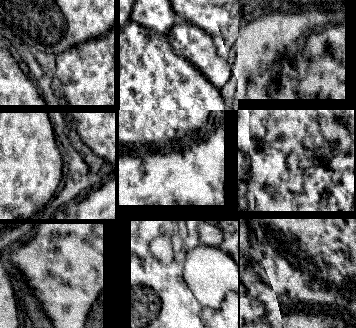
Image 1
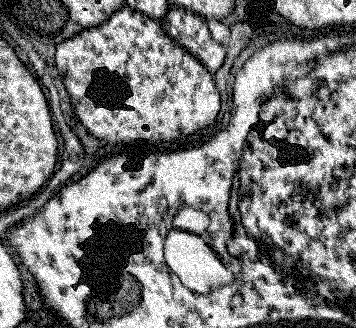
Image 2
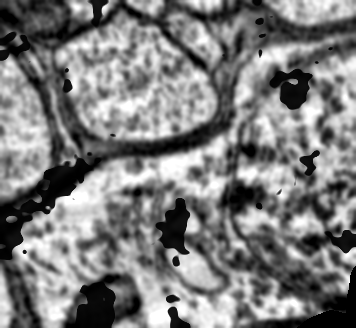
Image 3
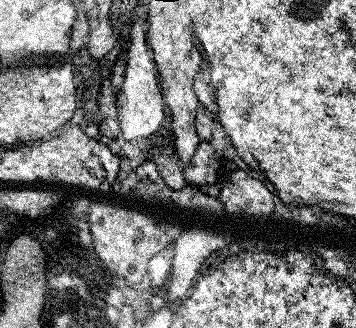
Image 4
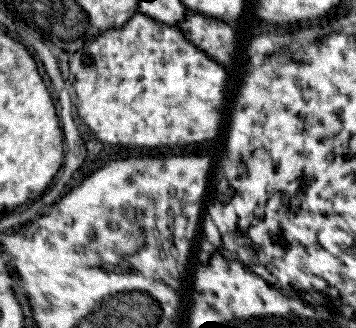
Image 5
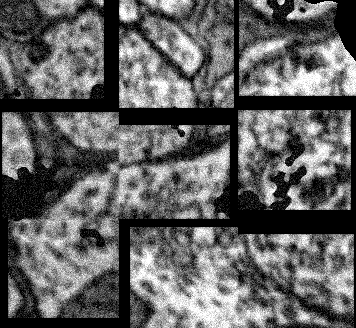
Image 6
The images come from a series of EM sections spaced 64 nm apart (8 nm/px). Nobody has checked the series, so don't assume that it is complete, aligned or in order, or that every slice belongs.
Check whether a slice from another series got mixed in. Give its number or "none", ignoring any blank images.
4

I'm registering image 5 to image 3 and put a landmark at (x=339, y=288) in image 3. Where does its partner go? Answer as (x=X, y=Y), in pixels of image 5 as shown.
(x=322, y=284)

